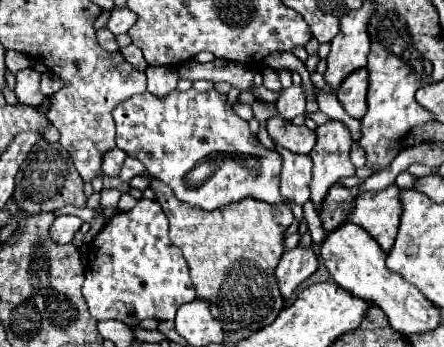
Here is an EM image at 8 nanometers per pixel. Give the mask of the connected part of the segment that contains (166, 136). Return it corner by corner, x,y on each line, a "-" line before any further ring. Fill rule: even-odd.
193,87
189,91
173,89
163,97
145,91
119,103
113,109
113,117
117,123
117,147
139,159
151,177
167,183
175,197
189,207
215,211
251,197
265,203
287,203
297,219
303,217
303,207
289,203
279,191
281,155
259,143
249,131
249,123
227,103
227,95
215,87
203,93
-
217,157
221,157
221,161
205,183
189,181
189,173
199,163

